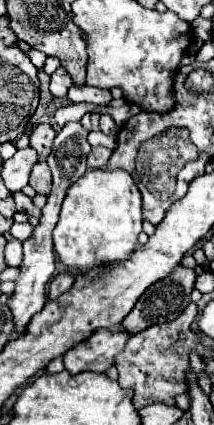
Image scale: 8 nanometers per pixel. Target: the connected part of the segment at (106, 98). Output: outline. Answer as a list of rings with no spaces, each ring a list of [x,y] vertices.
[[[73,85],[67,95],[73,103],[85,101],[85,103],[95,103],[95,105],[107,105],[111,101],[111,93],[107,89],[99,87],[89,87],[89,85]]]

